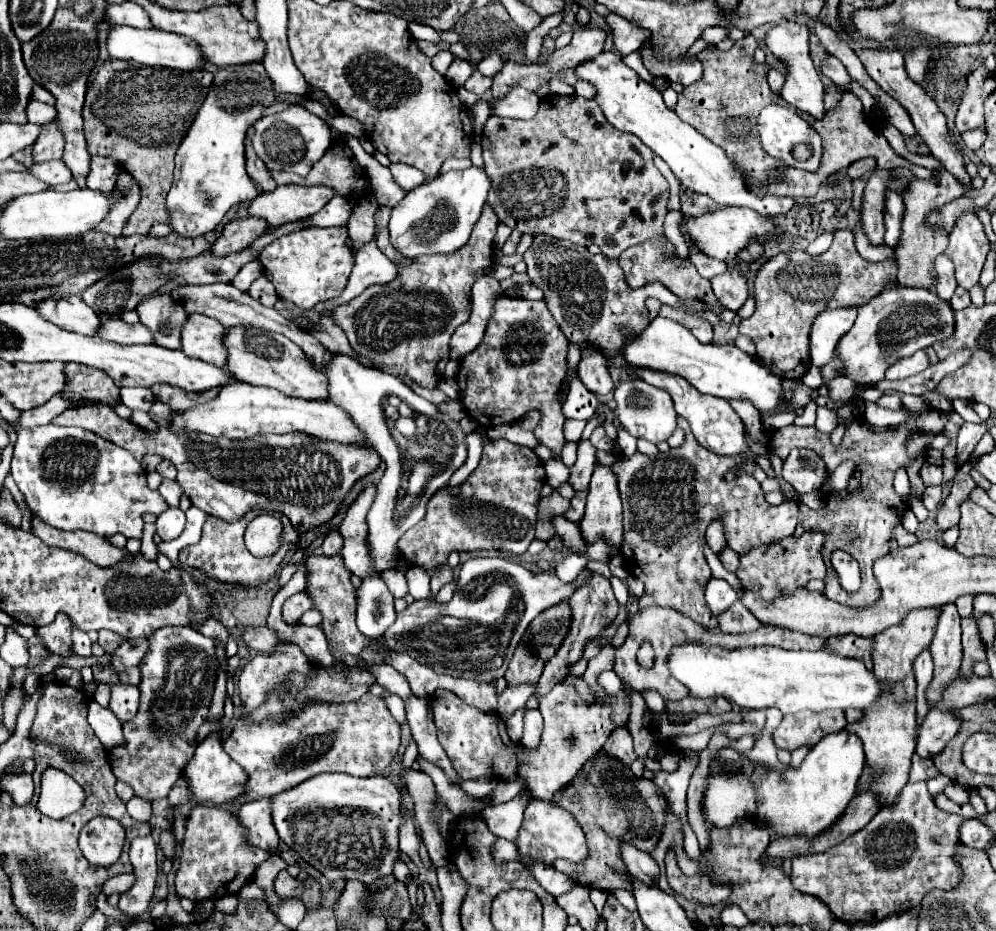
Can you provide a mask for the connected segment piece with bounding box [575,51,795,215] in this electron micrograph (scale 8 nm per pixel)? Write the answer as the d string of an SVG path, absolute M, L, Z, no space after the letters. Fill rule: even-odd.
M601 51L595 59L583 61L575 67L577 79L583 79L595 87L593 101L599 103L599 107L605 113L605 119L617 127L619 131L627 131L637 135L653 153L657 153L669 169L677 175L681 185L689 191L707 193L711 199L715 199L721 205L731 207L753 207L761 215L781 215L787 213L794 206L792 197L753 197L743 187L741 173L733 167L733 163L727 159L721 147L715 147L707 137L703 137L697 129L683 123L675 111L667 109L663 103L661 93L643 81L637 71L627 67L619 55L613 51Z

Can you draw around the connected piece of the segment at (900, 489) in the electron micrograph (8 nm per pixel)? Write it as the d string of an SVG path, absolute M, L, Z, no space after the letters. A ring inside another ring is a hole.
M901 467L901 469L897 469L897 473L895 473L895 481L893 481L893 489L895 489L895 493L897 495L909 495L909 489L911 489L911 485L909 485L909 477L907 477L907 471L905 471L905 467Z

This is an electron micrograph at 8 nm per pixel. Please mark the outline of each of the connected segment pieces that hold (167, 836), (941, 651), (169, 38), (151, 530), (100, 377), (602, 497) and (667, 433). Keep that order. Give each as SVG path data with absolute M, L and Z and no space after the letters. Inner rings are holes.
M161 833L161 849L165 857L175 857L175 837L173 833Z
M955 603L941 605L941 613L937 619L935 635L931 641L931 655L935 663L935 675L927 689L927 701L937 703L941 699L941 691L959 675L961 665L961 617L957 613Z
M111 27L109 37L107 37L107 51L111 53L113 59L123 59L123 61L135 61L143 65L159 65L159 67L169 67L169 69L181 69L181 71L193 71L193 69L203 69L205 61L199 53L197 43L191 39L177 35L177 33L167 33L159 29L137 29L137 27Z
M145 525L145 533L141 537L143 545L141 545L141 553L145 559L157 559L157 547L153 543L153 535L155 535L155 525Z
M69 363L65 367L67 387L63 393L69 399L87 399L93 403L111 405L119 399L119 387L115 387L113 379L95 367L85 367L83 363Z
M595 463L587 493L587 509L579 523L579 529L587 543L597 539L609 539L615 549L621 547L623 539L623 511L619 499L619 487L615 483L615 473L609 465Z
M625 379L615 387L615 417L617 423L635 439L645 439L651 443L661 443L671 437L671 433L677 429L677 411L673 409L671 397L663 391L657 389L643 379Z

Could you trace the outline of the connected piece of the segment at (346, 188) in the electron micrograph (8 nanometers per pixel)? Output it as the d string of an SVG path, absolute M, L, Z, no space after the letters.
M335 143L327 155L309 171L307 177L299 177L286 171L272 171L272 177L279 185L325 185L335 191L335 195L357 195L357 187L367 187L367 177L361 165L347 153L351 151L345 143Z

